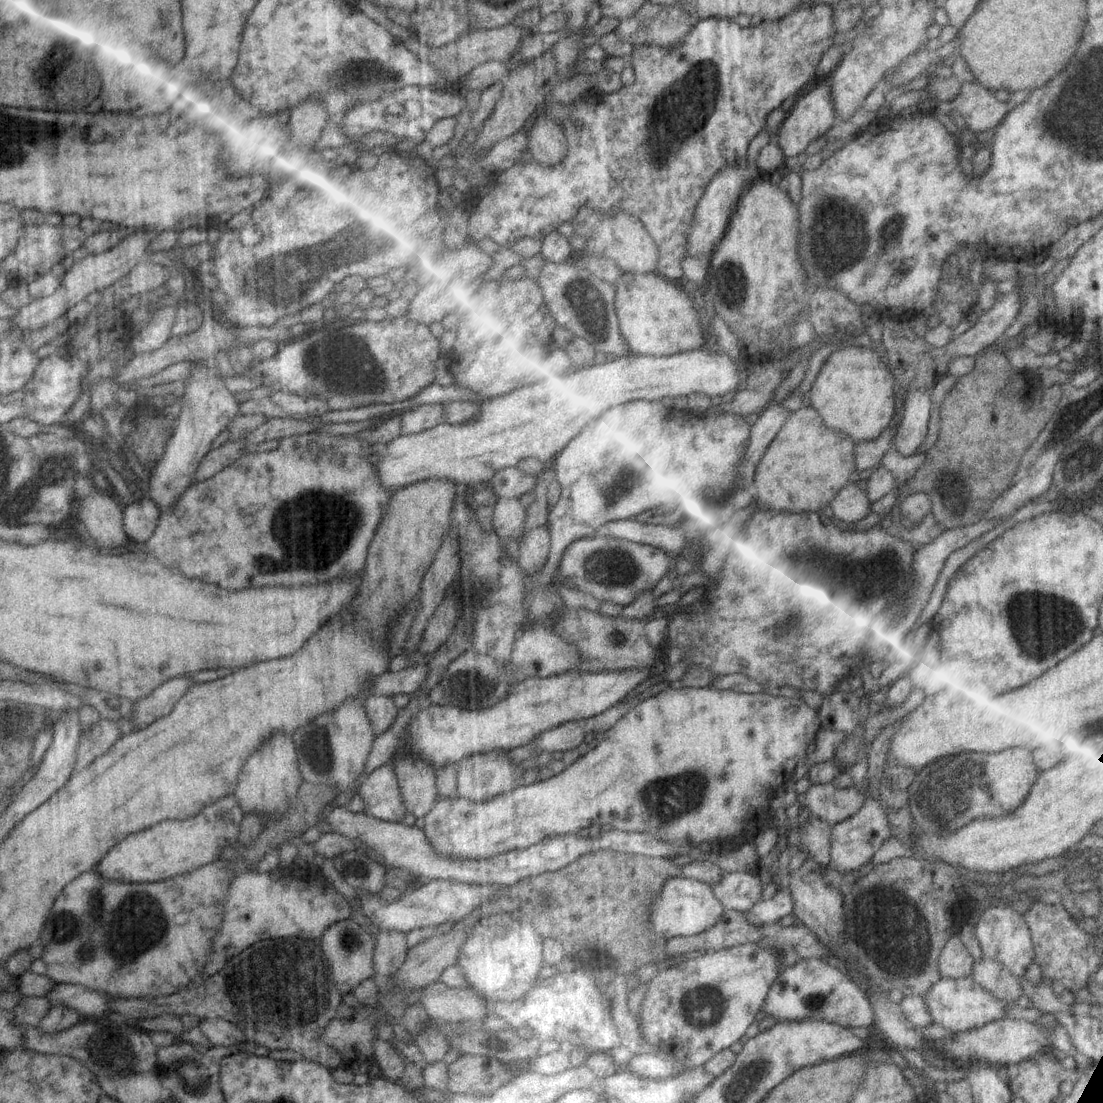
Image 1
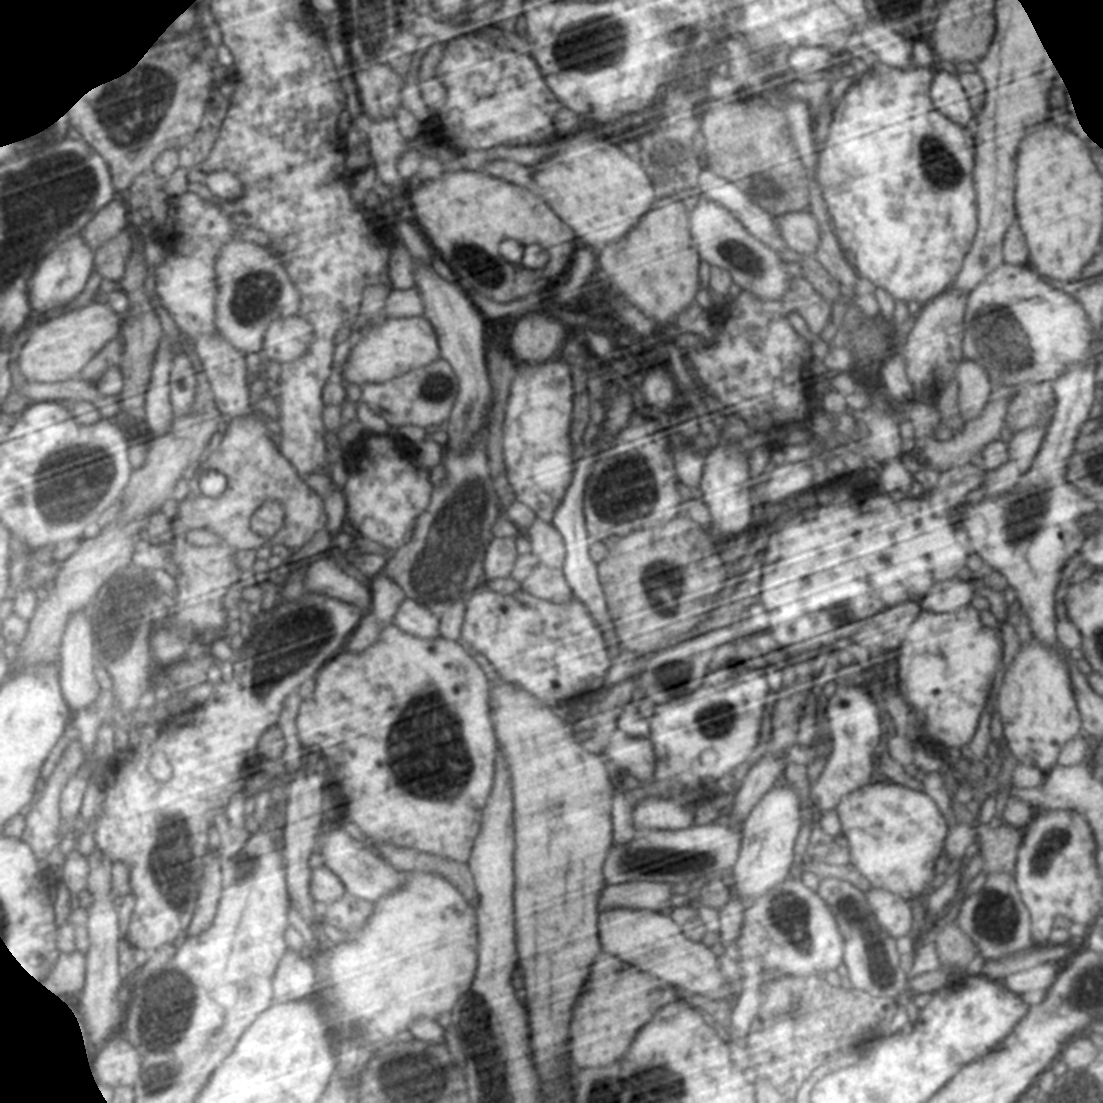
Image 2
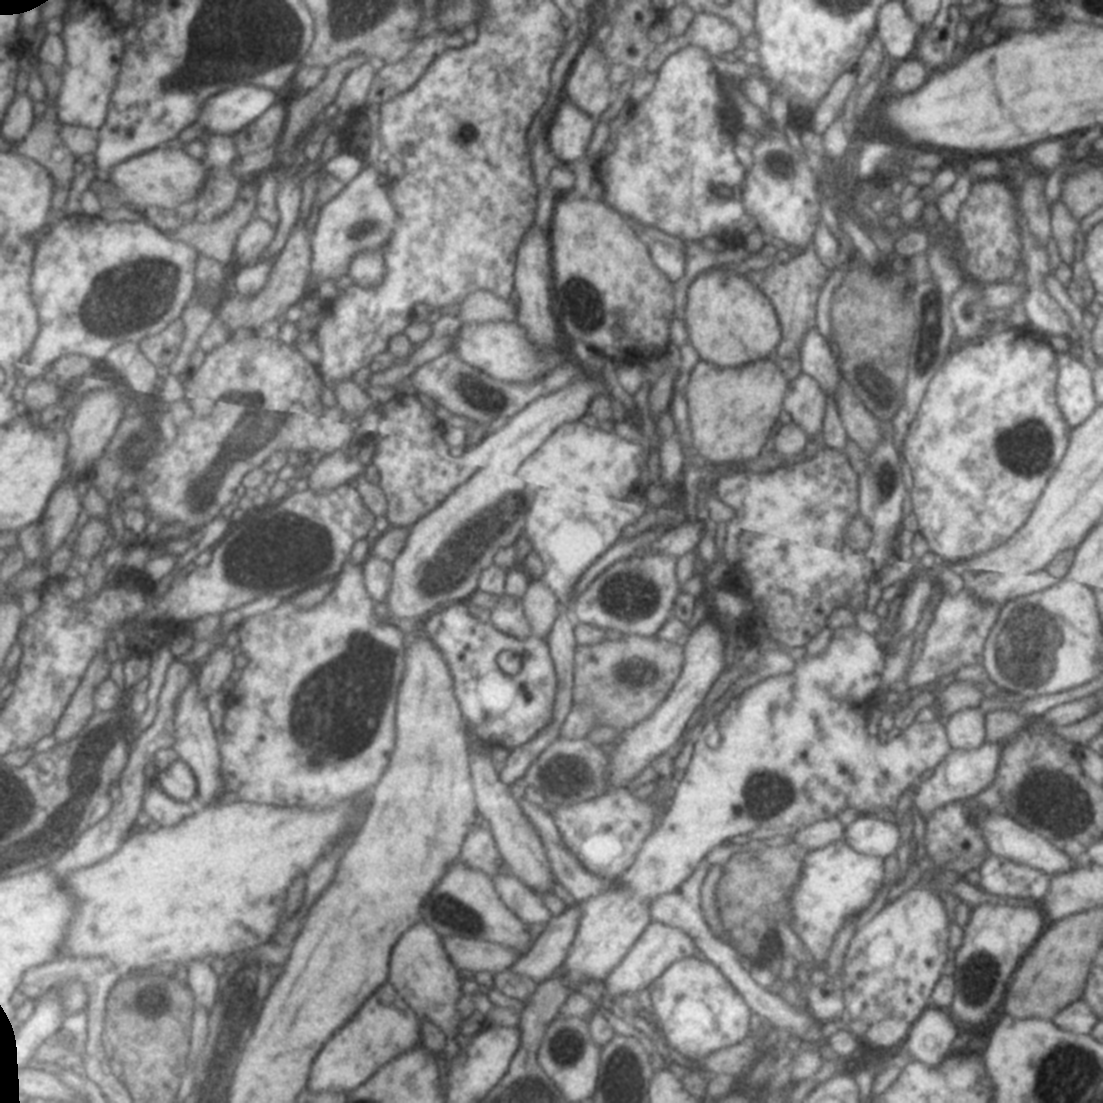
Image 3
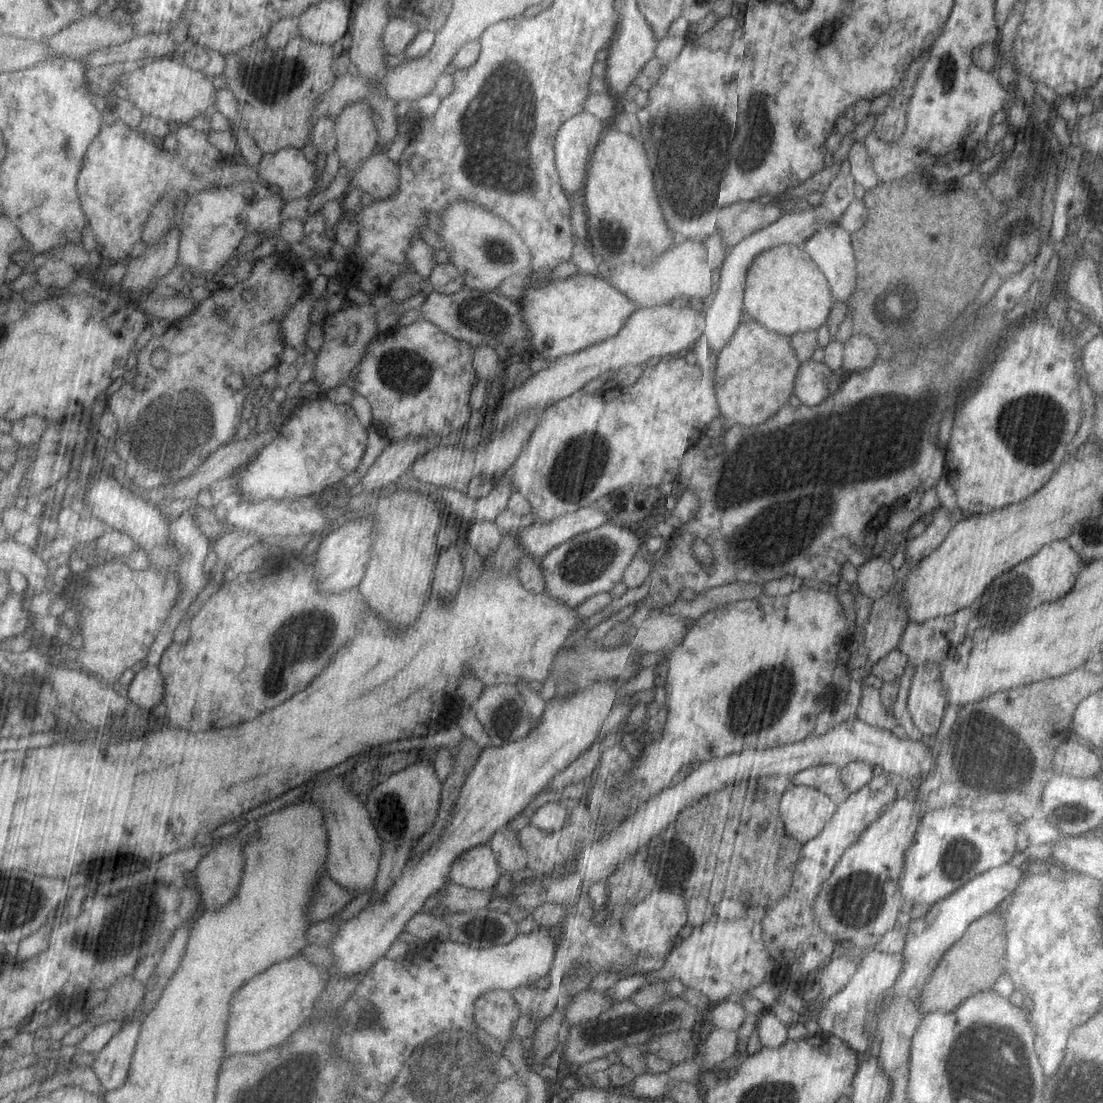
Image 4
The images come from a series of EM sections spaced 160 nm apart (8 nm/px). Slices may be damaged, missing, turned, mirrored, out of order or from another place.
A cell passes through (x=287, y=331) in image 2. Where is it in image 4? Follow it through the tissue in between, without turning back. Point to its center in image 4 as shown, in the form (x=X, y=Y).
(x=379, y=177)

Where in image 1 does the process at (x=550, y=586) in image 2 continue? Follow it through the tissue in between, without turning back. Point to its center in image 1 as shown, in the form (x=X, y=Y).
(x=508, y=516)

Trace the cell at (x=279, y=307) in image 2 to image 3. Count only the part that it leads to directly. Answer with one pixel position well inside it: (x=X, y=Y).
(x=361, y=218)

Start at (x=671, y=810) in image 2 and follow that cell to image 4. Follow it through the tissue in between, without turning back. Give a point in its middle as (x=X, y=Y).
(x=477, y=869)

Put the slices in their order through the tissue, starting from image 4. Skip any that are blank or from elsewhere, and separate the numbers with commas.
4, 1, 3, 2

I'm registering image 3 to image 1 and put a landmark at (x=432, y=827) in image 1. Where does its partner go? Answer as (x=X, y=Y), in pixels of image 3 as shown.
(x=578, y=918)

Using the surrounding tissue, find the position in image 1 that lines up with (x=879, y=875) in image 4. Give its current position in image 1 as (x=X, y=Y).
(x=731, y=990)

